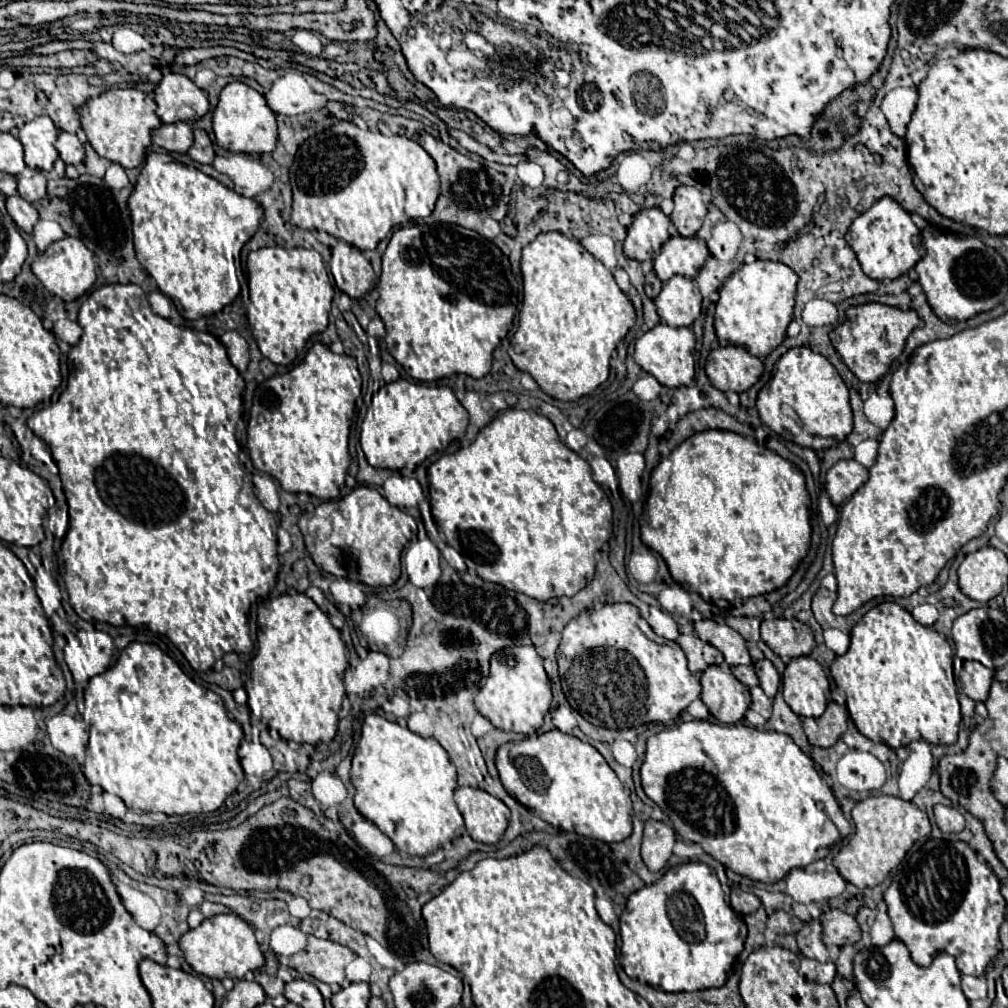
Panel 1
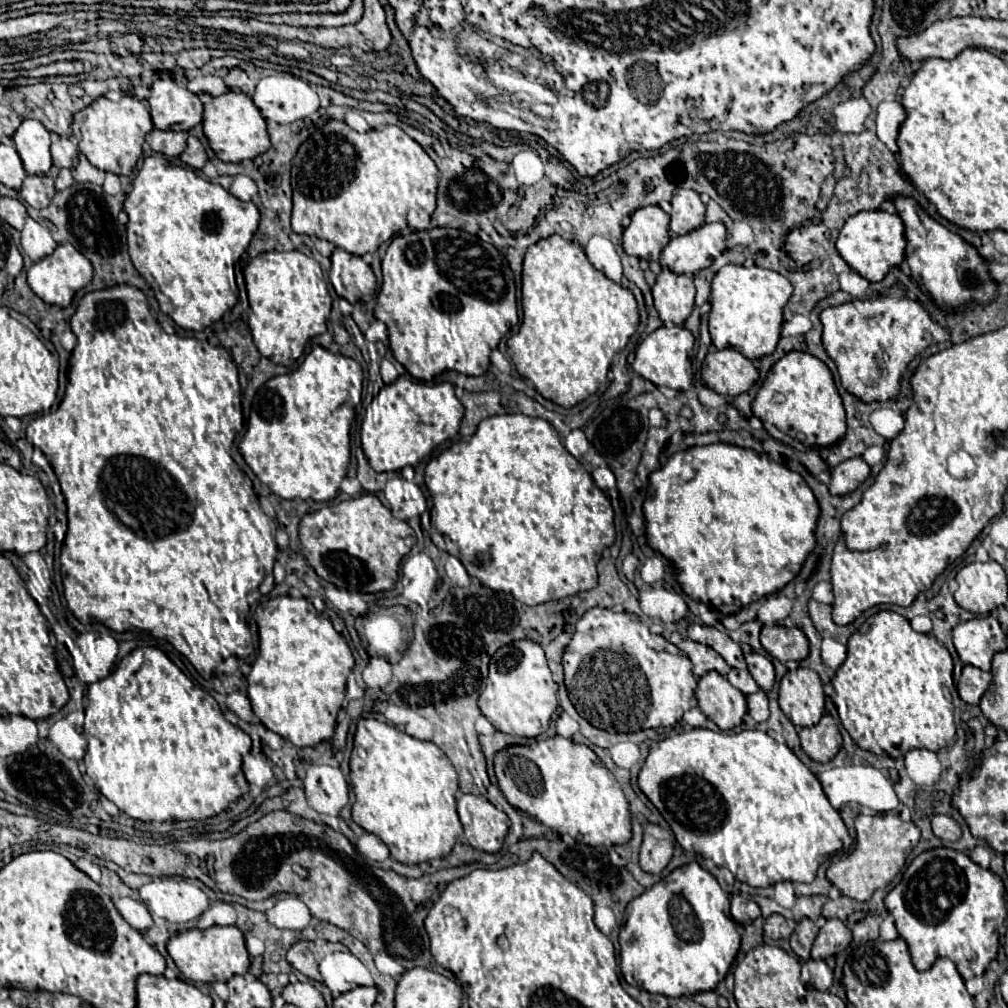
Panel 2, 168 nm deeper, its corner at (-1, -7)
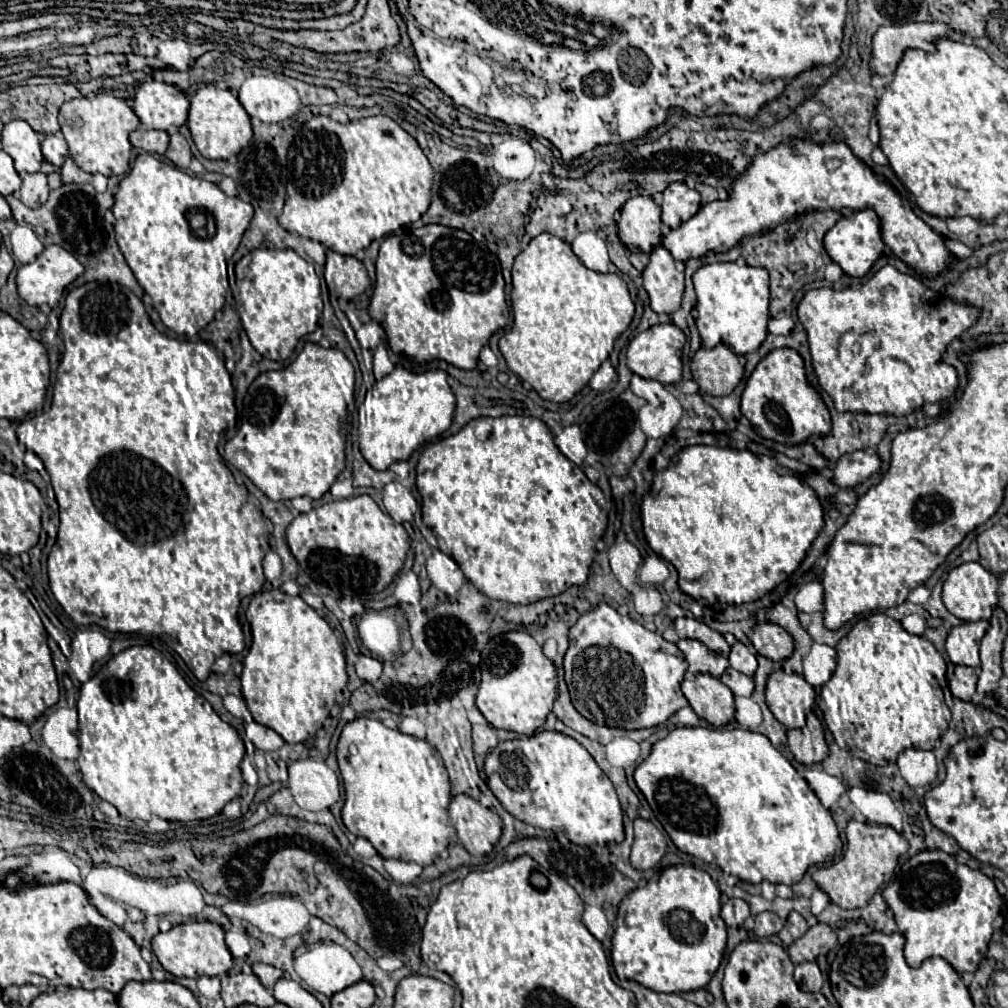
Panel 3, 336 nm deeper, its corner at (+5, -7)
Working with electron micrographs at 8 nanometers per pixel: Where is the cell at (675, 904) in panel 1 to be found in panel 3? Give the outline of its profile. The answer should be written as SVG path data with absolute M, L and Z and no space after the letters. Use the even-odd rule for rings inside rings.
M673 865L657 873L645 887L637 887L623 901L623 925L613 933L611 961L617 977L637 981L659 993L681 993L705 987L715 975L727 943L727 927L719 917L721 891L709 873L691 865Z

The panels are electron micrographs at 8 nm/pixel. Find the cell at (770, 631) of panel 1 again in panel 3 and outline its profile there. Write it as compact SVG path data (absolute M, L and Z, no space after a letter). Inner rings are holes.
M757 623L749 637L757 653L767 659L783 661L793 653L791 635L783 627L777 627L775 623Z

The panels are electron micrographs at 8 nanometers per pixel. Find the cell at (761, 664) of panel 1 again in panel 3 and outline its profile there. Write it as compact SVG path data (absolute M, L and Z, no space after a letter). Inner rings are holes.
M735 643L735 645L731 645L731 653L729 653L729 665L733 667L733 669L737 669L737 671L741 671L741 673L745 673L745 675L753 675L755 673L755 669L757 669L757 659L755 659L755 655L747 649L747 645L743 645L743 643Z

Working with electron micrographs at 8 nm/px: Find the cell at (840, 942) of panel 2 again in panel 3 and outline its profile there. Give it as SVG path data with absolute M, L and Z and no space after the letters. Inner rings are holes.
M817 923L803 937L795 939L787 947L787 953L793 963L805 963L805 961L815 961L819 955L825 955L835 945L837 945L835 931L825 923Z

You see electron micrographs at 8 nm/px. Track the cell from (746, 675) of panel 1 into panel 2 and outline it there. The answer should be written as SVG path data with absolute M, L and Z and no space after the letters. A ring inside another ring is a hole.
M731 669L729 675L727 675L727 679L729 679L729 683L733 687L737 687L745 695L751 695L751 693L759 691L759 685L755 683L755 679L751 677L751 673L747 669L743 669L743 671L741 669Z

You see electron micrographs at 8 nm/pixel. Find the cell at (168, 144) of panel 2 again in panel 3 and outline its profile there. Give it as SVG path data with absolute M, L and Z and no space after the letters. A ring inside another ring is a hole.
M135 129L129 135L129 141L137 149L145 149L149 153L163 155L169 147L169 135L165 131L147 131L147 129Z

